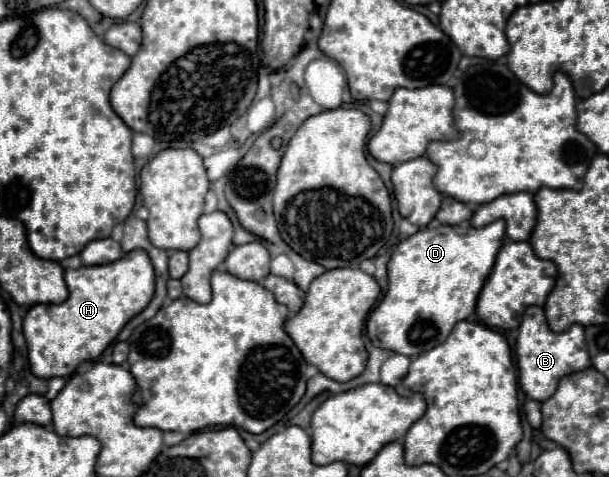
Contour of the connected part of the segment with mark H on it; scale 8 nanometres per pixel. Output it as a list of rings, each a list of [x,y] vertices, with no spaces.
[[[143,250],[129,252],[129,256],[123,256],[103,266],[67,268],[65,284],[69,288],[69,298],[63,304],[35,304],[23,318],[23,334],[29,350],[29,364],[31,372],[37,378],[71,376],[79,364],[99,358],[101,352],[117,338],[121,328],[151,302],[151,296],[155,292],[155,276],[151,260]]]

